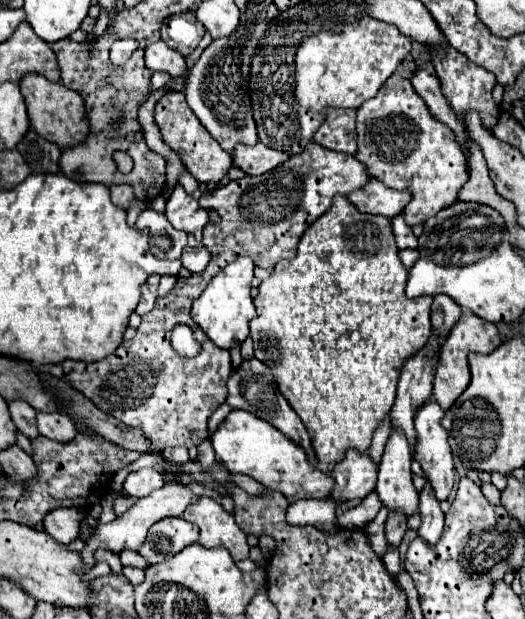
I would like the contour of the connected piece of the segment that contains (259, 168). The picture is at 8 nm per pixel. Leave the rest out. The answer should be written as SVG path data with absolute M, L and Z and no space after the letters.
M258 142L256 146L238 146L232 152L232 160L234 166L244 170L248 176L260 176L266 174L270 170L274 170L278 164L286 162L290 156L286 152L278 152L272 150L268 146L264 146L262 142Z

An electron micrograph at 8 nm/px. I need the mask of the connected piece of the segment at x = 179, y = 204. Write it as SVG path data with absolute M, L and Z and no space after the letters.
M176 184L168 198L166 218L176 230L194 234L196 240L202 240L202 230L208 224L208 212L202 210L200 204L190 194L186 194L180 184Z

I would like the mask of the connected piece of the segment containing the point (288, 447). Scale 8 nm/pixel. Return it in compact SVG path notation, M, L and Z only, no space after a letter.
M232 410L218 430L210 436L212 448L216 452L216 460L232 474L246 474L260 482L264 488L272 488L282 492L288 502L316 498L322 500L330 494L334 480L330 472L322 472L314 468L302 448L298 448L292 440L282 436L282 432L274 430L272 424L260 420L258 416L246 410Z

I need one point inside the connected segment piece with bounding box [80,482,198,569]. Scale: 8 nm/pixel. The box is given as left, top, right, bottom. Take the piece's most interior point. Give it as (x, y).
(129, 530)

